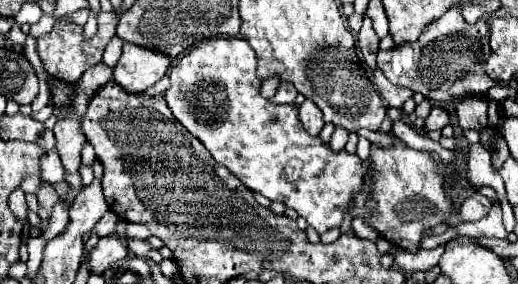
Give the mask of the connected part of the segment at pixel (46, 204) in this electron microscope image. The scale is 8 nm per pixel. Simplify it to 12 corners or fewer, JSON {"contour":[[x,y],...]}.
{"contour":[[41,182],[37,200],[41,204],[39,232],[47,226],[51,208],[59,200],[53,184]]}

